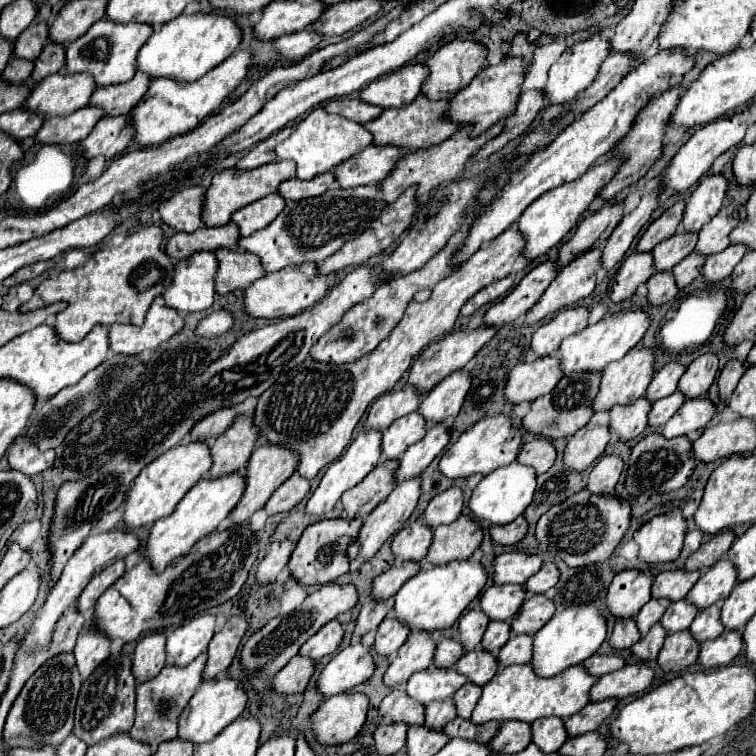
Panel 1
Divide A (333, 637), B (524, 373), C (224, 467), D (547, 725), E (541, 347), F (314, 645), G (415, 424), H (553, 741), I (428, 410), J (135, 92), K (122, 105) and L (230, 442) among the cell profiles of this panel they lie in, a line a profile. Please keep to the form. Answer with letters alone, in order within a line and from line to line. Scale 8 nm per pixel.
A F
B
C L
D H
E
G
I
J K

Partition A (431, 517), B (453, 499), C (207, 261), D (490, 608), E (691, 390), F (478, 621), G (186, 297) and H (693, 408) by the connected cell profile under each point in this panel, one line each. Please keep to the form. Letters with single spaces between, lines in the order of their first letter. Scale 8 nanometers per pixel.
A B
C G
D
E
F
H

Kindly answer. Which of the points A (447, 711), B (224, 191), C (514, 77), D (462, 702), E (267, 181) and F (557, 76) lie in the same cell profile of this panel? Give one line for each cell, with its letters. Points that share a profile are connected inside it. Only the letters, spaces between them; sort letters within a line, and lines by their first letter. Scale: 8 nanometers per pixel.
A
B E
C
D
F

